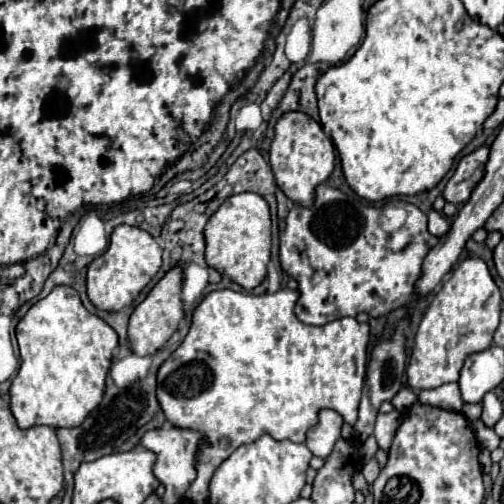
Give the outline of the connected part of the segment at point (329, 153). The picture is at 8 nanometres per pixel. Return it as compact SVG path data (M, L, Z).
M286 113L276 123L276 135L270 145L270 167L276 177L276 185L284 191L288 199L296 205L312 207L316 197L316 187L322 185L334 171L334 145L330 137L322 131L320 123L304 117L304 113Z

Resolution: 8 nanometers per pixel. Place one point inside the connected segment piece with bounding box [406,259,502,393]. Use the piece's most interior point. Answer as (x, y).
(464, 314)

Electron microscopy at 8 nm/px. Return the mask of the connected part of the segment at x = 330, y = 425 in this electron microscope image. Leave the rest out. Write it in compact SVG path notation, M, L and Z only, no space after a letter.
M330 409L320 411L320 423L316 427L308 429L304 445L312 451L312 455L322 457L322 459L328 457L328 453L332 451L336 439L340 437L342 423L344 421L336 411L330 411Z

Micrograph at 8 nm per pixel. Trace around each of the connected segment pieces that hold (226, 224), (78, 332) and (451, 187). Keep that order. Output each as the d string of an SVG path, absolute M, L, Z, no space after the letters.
M258 193L232 195L210 217L206 235L206 263L228 275L244 289L258 287L266 277L266 265L270 261L270 209Z
M60 285L50 291L48 297L36 301L28 313L16 325L16 339L20 345L20 371L12 379L10 387L10 405L12 415L20 429L30 429L34 425L48 425L48 427L78 427L82 421L94 411L106 387L106 375L112 363L114 349L118 345L116 331L102 321L100 317L86 311L82 305L76 289Z
M482 145L476 151L472 151L470 155L462 157L462 161L458 163L454 175L450 177L446 189L444 189L444 199L454 203L454 205L462 205L468 201L472 189L482 181L484 177L484 167L486 167L486 159L488 159L490 147Z

